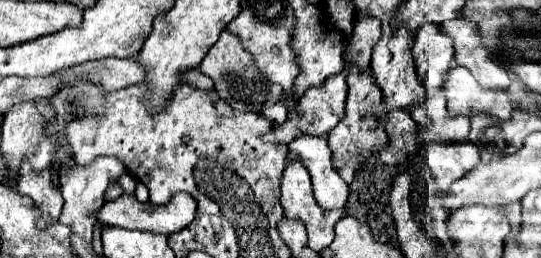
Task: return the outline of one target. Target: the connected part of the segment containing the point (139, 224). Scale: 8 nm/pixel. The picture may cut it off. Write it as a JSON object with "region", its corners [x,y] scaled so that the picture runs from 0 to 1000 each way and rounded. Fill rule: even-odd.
{"region":[[[327,744],[305,798],[290,798],[279,783],[257,783],[250,760],[227,752],[224,767],[190,791],[190,806],[179,822],[179,853],[190,868],[205,868],[205,876],[224,876],[224,884],[309,915],[309,907],[323,907],[327,891],[338,891],[342,876],[349,876],[360,845],[360,814],[364,814],[360,767],[342,744]]]}

